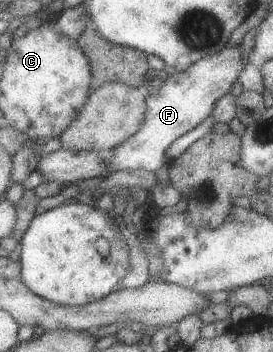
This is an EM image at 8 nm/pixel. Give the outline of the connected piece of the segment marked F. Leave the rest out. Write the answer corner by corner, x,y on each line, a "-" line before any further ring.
238,44
227,45
218,53
207,55
192,62
186,69
168,75
158,93
146,98
140,129
126,141
103,154
110,173
121,169
137,169
144,176
154,175
166,162
164,151
169,144
211,115
214,102
230,93
232,83
237,81
238,74
247,63
250,63
250,57
242,57

